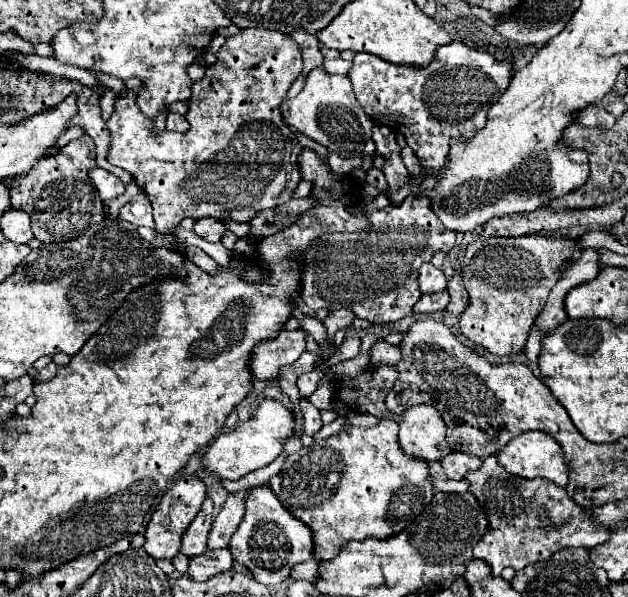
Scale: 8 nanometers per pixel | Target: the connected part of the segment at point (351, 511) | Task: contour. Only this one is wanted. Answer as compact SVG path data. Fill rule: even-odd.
M382 418L376 426L368 428L368 430L362 430L362 428L348 428L344 432L340 432L338 436L332 436L328 440L318 440L314 442L310 448L302 446L298 452L294 452L292 456L286 458L284 462L284 468L280 470L280 474L276 474L272 480L270 480L270 488L274 490L274 494L278 494L278 498L282 500L282 504L296 516L300 518L302 522L308 522L308 526L314 530L314 542L316 542L316 548L314 548L314 556L316 560L332 560L338 556L340 548L348 542L348 540L366 540L366 538L388 538L388 536L394 536L398 534L400 530L404 530L430 502L432 502L432 496L434 496L434 486L430 482L430 464L422 458L414 458L414 456L408 456L404 454L404 450L400 448L398 444L398 422L394 420L388 420L388 418Z

